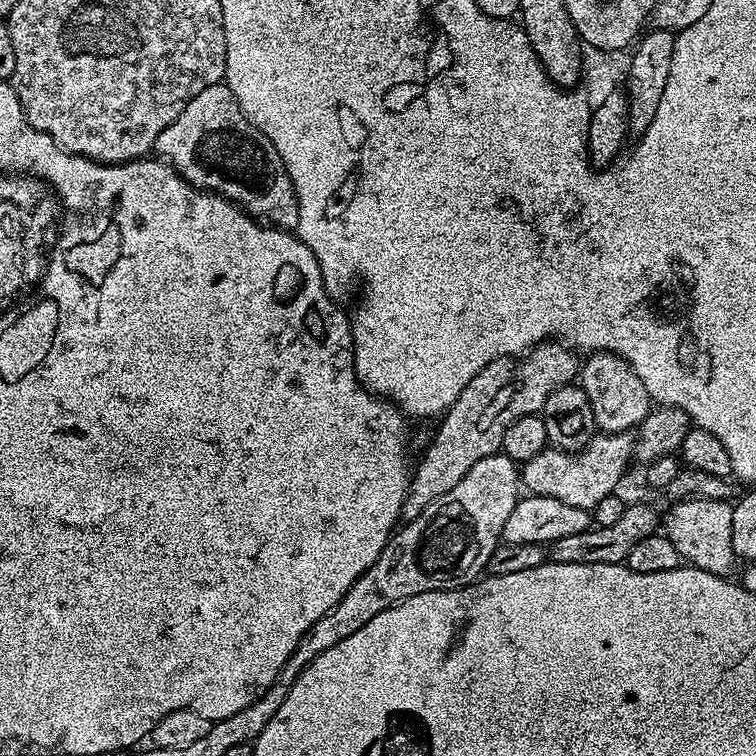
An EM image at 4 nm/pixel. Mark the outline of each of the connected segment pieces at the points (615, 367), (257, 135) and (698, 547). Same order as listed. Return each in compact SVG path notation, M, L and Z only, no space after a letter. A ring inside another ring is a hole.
M594 352L583 361L578 372L578 387L590 398L590 410L594 410L594 422L601 433L632 432L649 414L650 397L642 378L634 374L627 360L613 352Z
M227 83L206 86L206 90L190 98L186 110L158 134L154 152L185 182L224 196L249 216L263 218L285 230L298 226L298 198L290 174L270 138L242 114L238 98L234 98Z
M680 498L677 504L668 512L668 517L663 517L663 535L674 542L674 550L678 550L681 561L687 562L691 567L701 568L712 572L715 576L724 576L732 568L734 557L732 554L732 504L722 500L697 500L695 498Z

